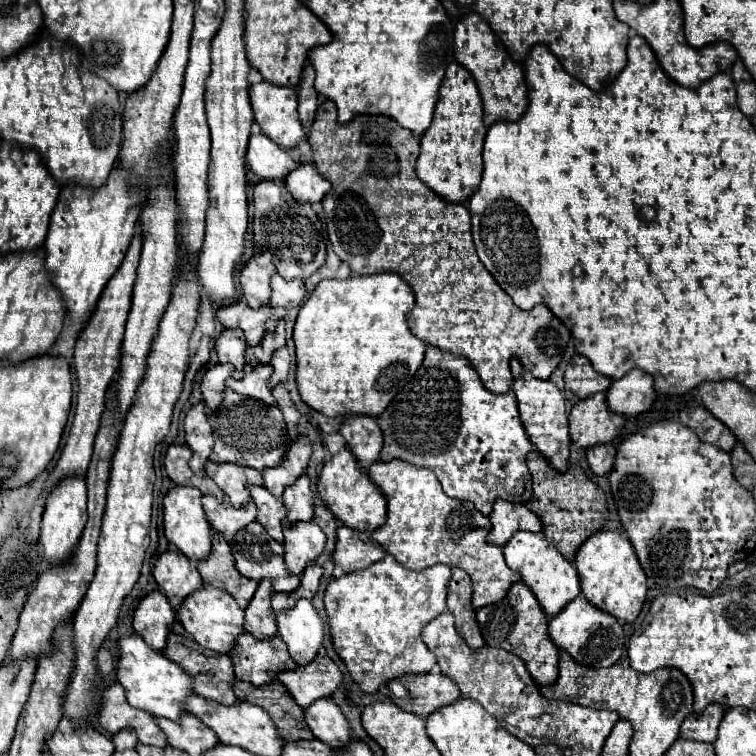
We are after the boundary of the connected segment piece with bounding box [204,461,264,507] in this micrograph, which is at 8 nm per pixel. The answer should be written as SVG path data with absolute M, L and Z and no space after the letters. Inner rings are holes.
M208 461L204 471L228 495L228 499L234 507L242 507L244 503L248 503L252 499L248 485L260 485L260 487L264 485L260 471L254 471L250 467L238 467L234 463L220 465L220 463Z

